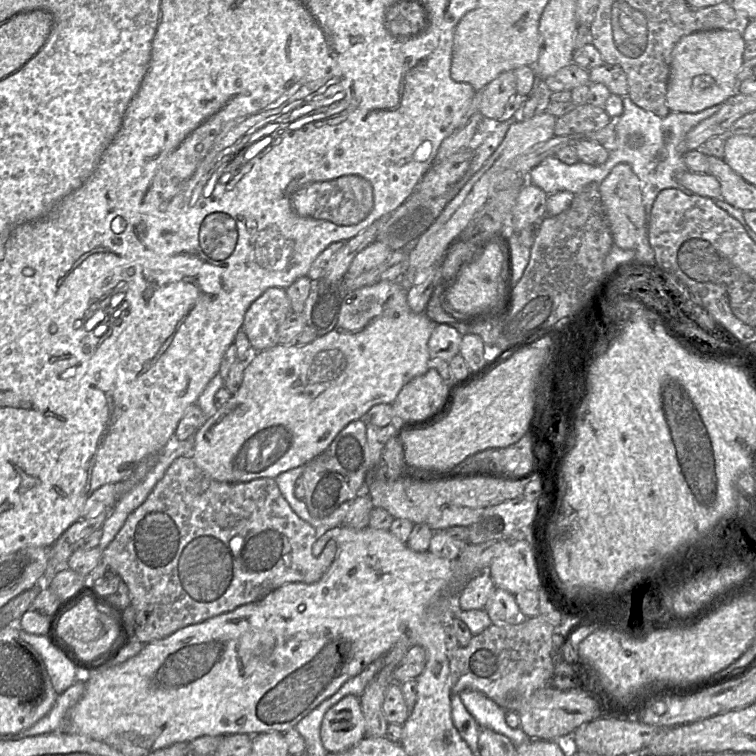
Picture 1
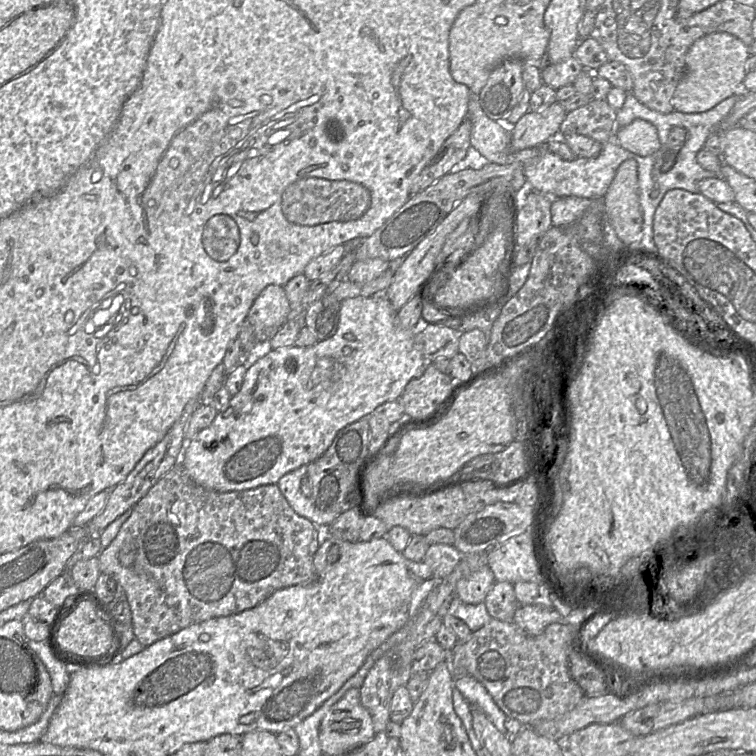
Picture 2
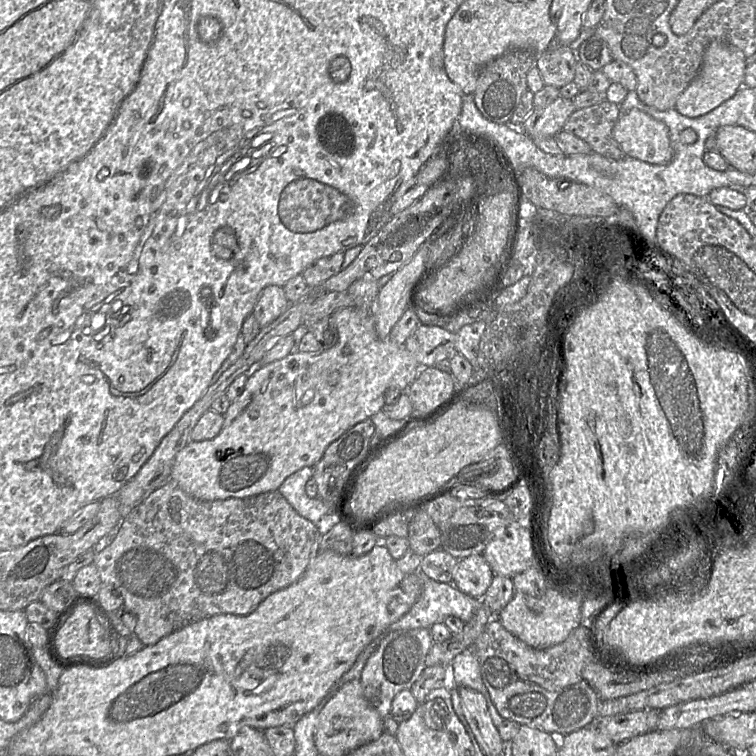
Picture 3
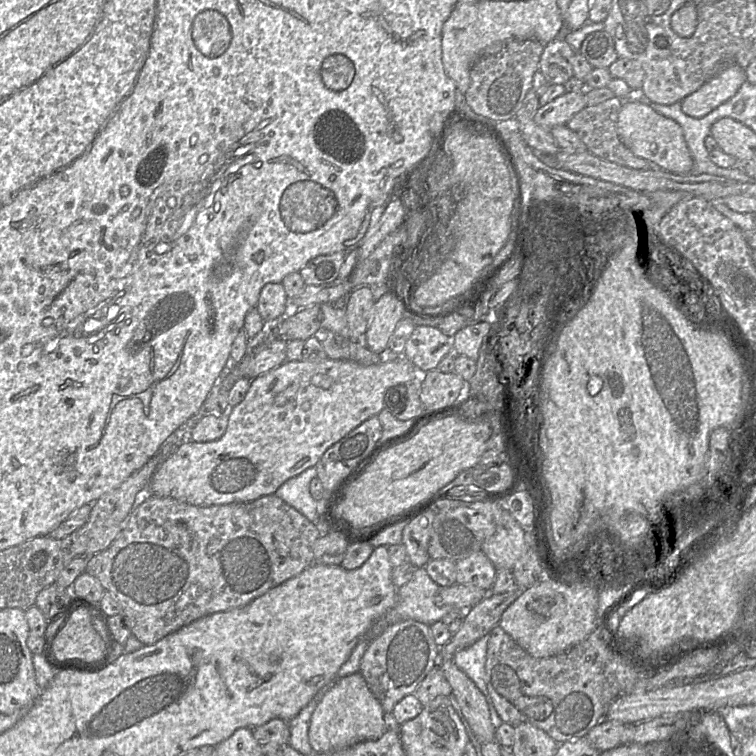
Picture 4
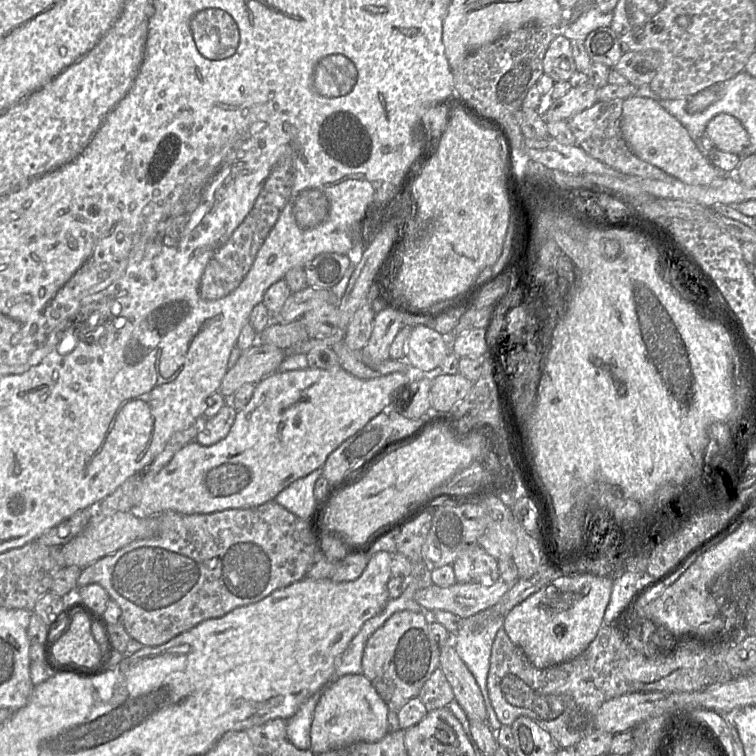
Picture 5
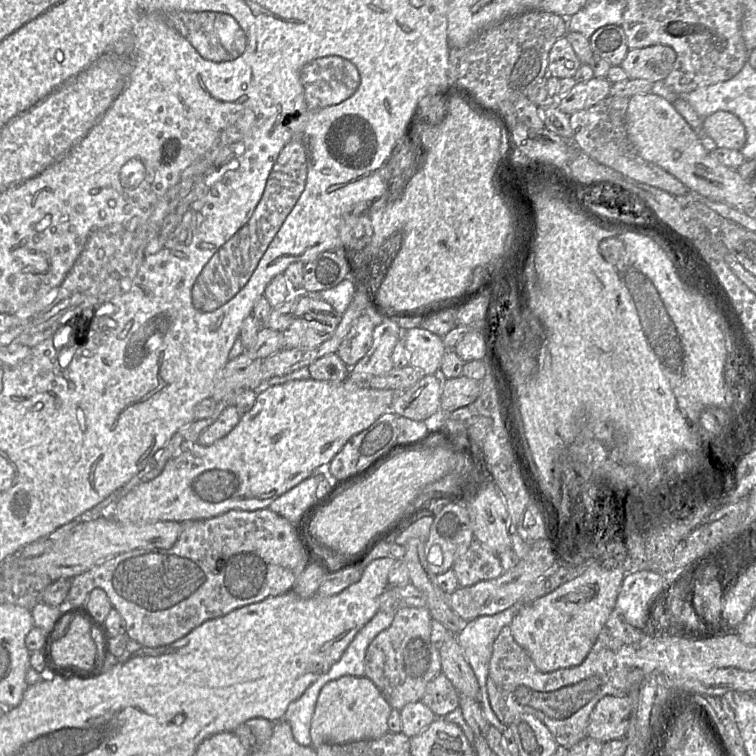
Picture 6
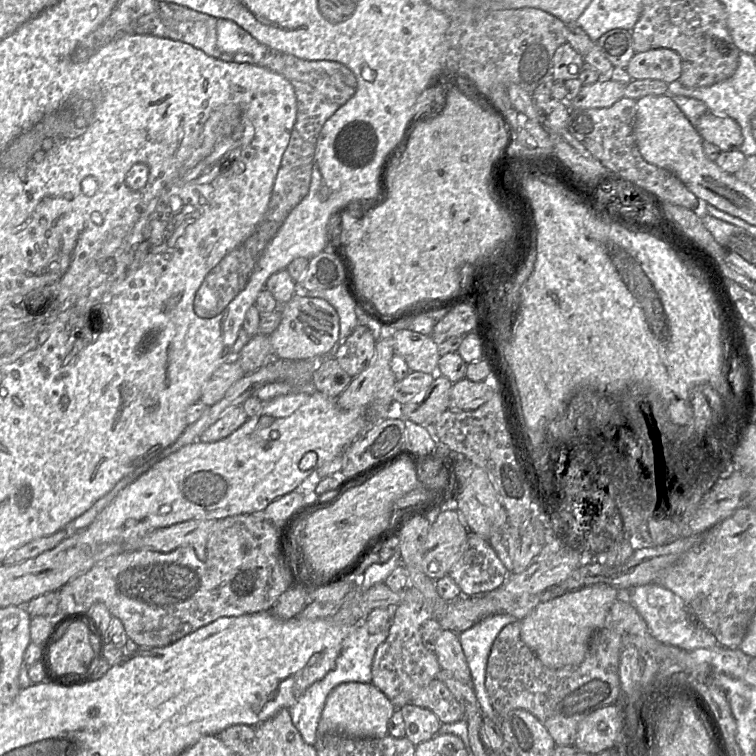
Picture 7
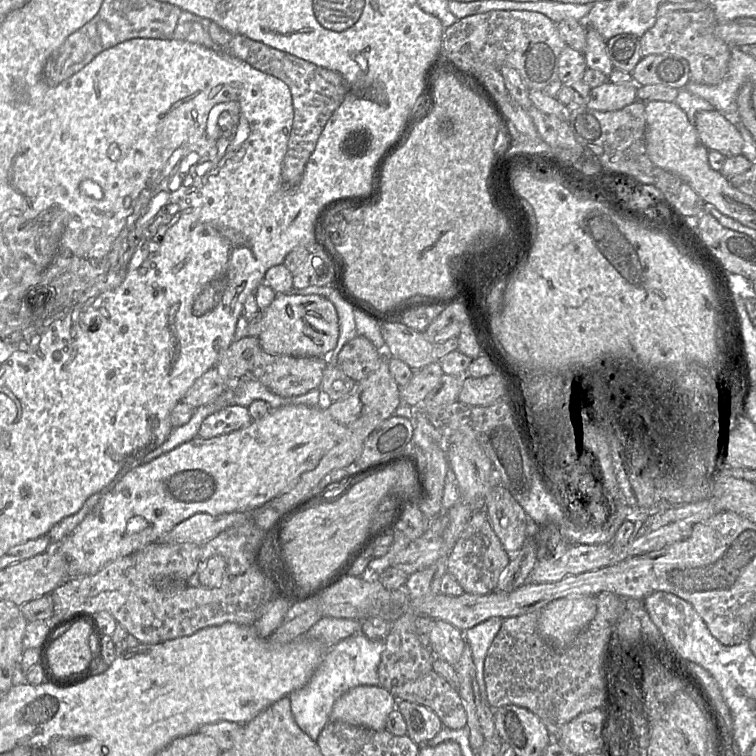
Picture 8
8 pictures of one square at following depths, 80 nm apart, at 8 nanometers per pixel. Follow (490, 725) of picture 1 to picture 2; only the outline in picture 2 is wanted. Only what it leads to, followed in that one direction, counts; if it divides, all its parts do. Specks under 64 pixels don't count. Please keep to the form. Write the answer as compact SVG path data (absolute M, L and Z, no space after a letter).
M467 675L455 678L454 686L470 706L479 708L502 734L506 734L505 720L507 716L495 704L480 682Z

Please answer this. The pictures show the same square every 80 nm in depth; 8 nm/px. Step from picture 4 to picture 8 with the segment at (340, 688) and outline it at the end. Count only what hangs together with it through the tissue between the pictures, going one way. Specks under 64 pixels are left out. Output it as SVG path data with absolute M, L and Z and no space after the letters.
M357 686L340 696L334 703L330 721L368 728L386 729L388 715L396 709L397 700L380 686Z

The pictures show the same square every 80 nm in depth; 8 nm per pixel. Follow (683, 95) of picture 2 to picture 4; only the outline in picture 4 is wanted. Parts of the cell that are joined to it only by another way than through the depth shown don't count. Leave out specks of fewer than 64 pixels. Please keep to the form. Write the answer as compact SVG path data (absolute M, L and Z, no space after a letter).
M732 65L686 96L681 101L682 111L693 118L704 117L732 98L745 81L745 69Z

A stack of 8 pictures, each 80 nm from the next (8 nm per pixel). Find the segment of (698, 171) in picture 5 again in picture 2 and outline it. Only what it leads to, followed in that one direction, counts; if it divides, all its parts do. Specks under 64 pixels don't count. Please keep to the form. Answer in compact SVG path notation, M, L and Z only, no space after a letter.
M635 119L620 128L615 139L621 147L639 156L652 155L661 147L656 127L644 119Z

